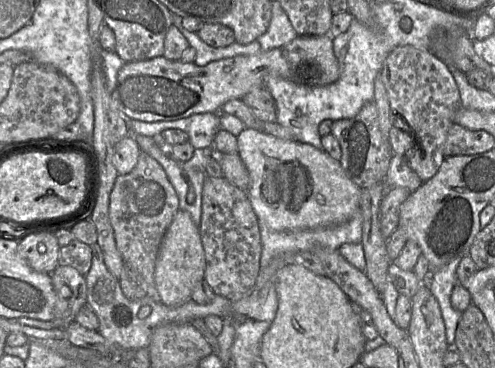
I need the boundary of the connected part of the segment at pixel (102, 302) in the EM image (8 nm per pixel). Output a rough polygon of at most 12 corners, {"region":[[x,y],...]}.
{"region":[[97,243],[85,275],[97,332],[121,350],[146,348],[167,323],[227,317],[214,294],[167,306],[129,300]]}

